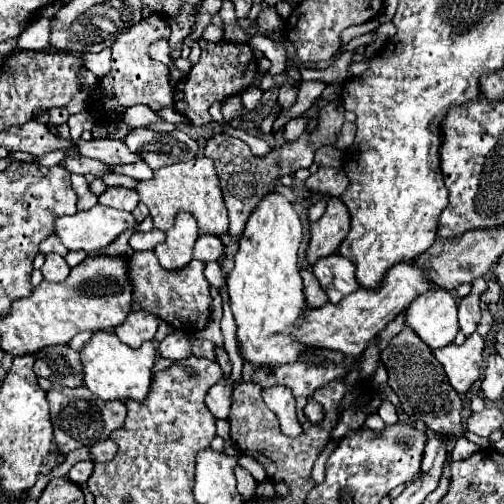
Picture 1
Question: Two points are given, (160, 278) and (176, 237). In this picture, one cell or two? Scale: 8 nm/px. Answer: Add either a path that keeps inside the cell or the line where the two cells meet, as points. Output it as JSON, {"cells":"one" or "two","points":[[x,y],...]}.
{"cells":"two","points":[[154,250],[161,267],[169,271],[182,269],[194,258]]}

